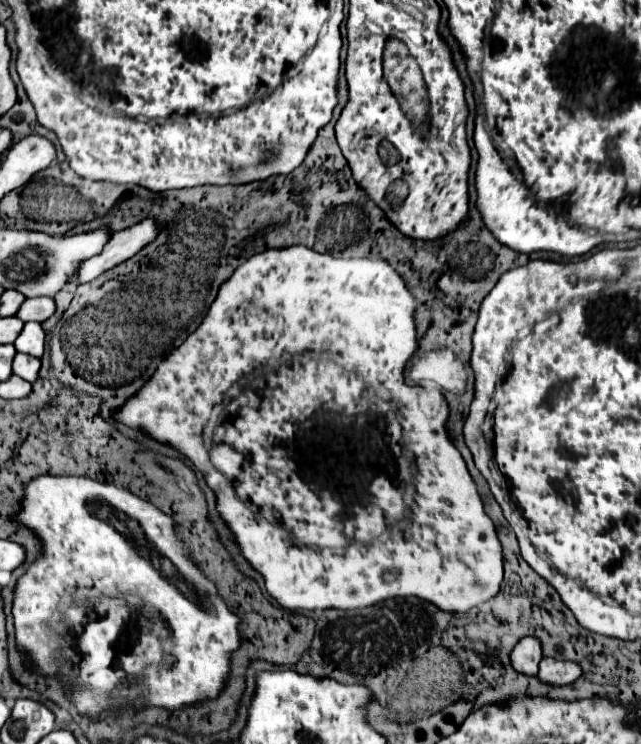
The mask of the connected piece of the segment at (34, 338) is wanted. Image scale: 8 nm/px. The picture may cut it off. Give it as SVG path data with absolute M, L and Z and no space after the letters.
M37 321L25 323L21 335L15 339L15 349L19 353L41 357L43 349L45 349L45 331L43 331L41 323L37 323Z

